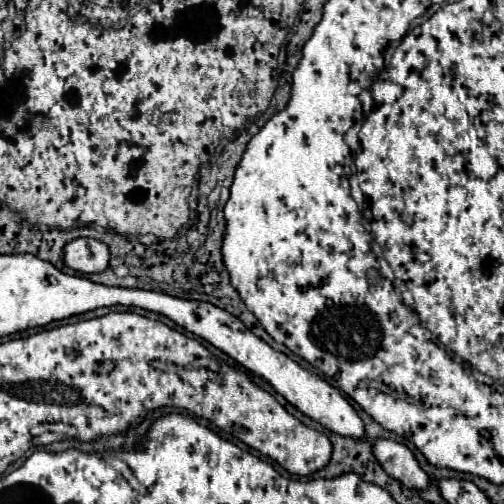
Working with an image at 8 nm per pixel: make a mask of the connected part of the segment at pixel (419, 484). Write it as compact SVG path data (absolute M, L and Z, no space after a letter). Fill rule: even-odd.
M376 439L372 453L382 469L408 489L424 489L428 485L428 475L420 469L406 445L392 439Z

